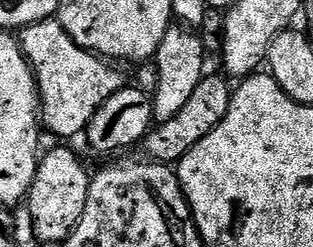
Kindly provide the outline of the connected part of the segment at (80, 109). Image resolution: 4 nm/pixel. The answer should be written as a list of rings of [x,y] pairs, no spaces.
[[[59,18],[43,19],[19,32],[20,48],[36,74],[36,87],[40,90],[38,110],[43,130],[57,135],[57,140],[72,141],[75,135],[83,136],[89,121],[100,106],[114,93],[126,86],[119,66],[109,60],[82,49],[66,33]]]

